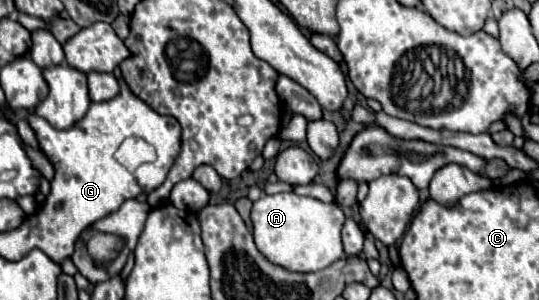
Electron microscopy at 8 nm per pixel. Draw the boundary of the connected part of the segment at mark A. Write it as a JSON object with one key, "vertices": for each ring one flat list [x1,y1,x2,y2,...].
{"vertices":[[264,193,258,201,254,201,250,219,258,251,270,263,280,265,288,271,320,271,344,255,340,231,346,221,346,215,336,203,322,203,314,197,300,197,296,193]]}

